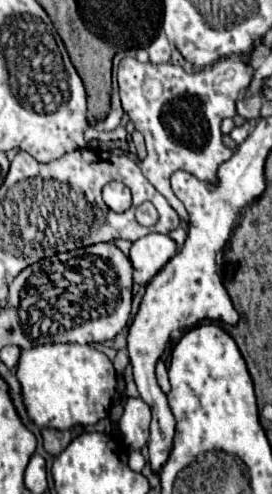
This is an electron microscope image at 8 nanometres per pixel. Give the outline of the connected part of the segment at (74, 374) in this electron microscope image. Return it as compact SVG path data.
M39 345L23 349L17 363L17 379L29 419L37 427L71 429L75 425L95 425L107 417L117 387L117 373L111 359L91 345Z

